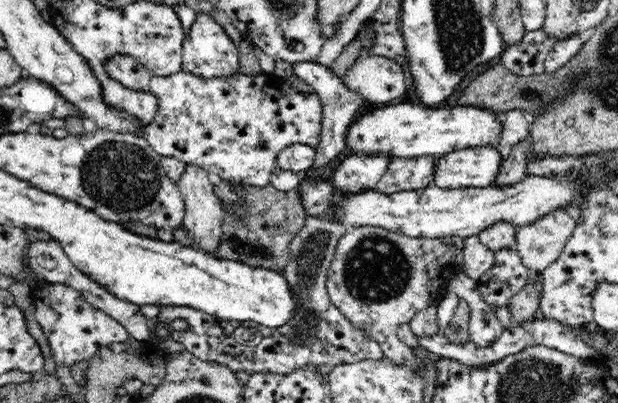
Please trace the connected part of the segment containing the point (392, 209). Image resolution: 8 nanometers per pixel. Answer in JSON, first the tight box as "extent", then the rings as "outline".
{"extent":[296,169,590,238],"outline":[[[568,169],[563,173],[549,175],[527,175],[520,182],[505,186],[490,185],[486,188],[440,187],[427,185],[422,190],[405,190],[385,195],[376,189],[358,194],[337,194],[331,188],[331,180],[304,176],[296,190],[302,195],[301,203],[306,215],[320,215],[332,205],[336,217],[349,228],[358,226],[386,227],[392,231],[402,231],[406,235],[422,238],[471,237],[492,228],[500,222],[515,228],[532,225],[534,222],[564,210],[567,204],[580,208],[590,194],[590,177],[586,173],[576,173]]]}

